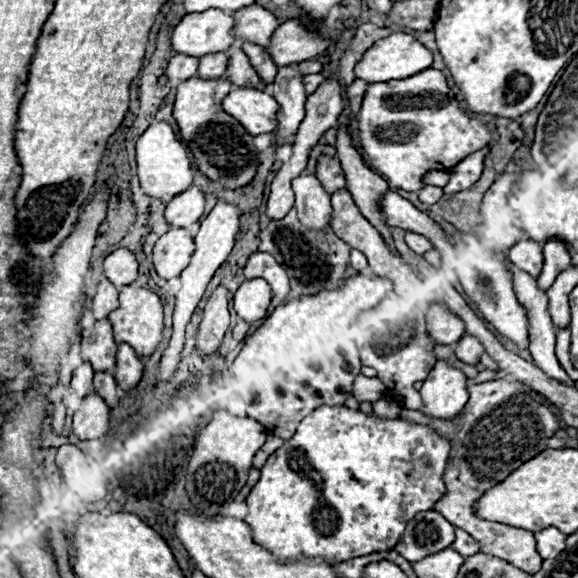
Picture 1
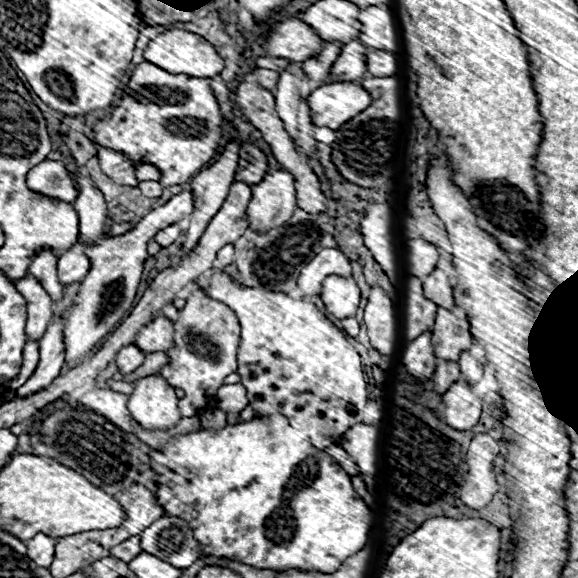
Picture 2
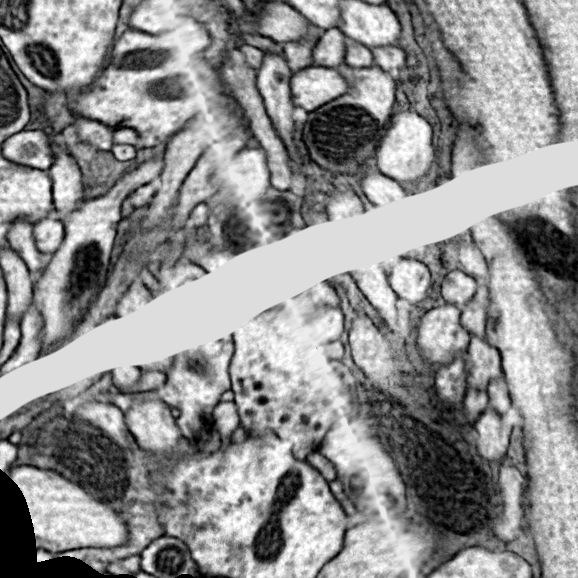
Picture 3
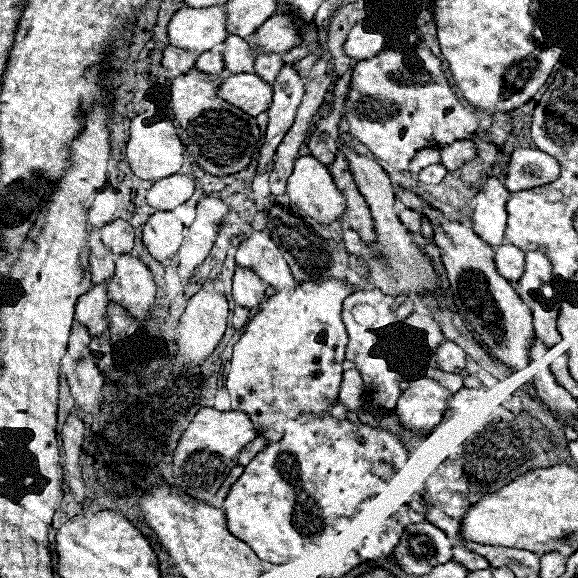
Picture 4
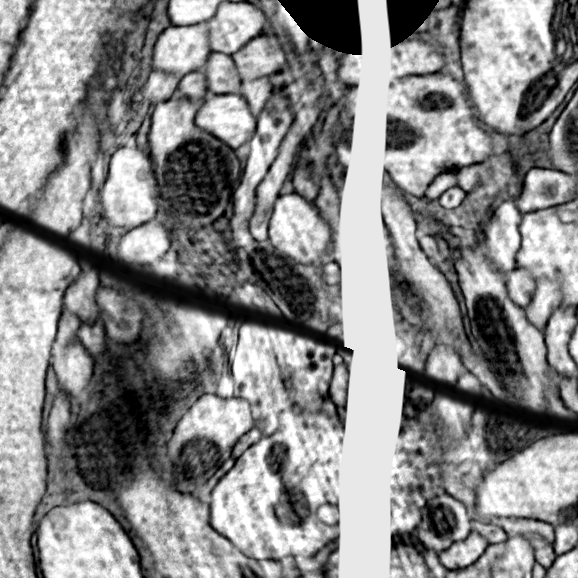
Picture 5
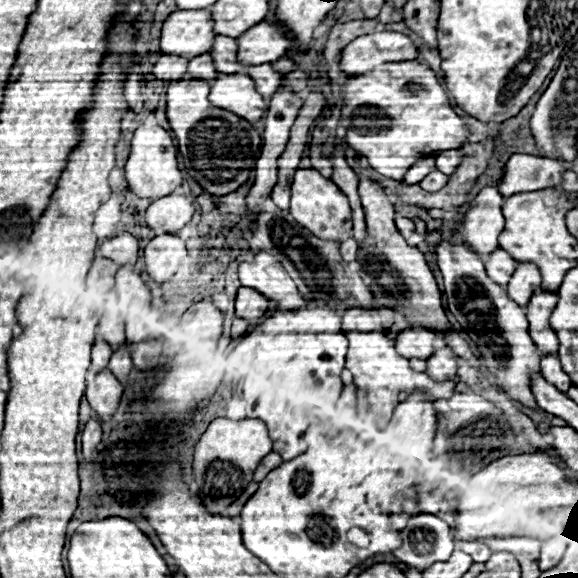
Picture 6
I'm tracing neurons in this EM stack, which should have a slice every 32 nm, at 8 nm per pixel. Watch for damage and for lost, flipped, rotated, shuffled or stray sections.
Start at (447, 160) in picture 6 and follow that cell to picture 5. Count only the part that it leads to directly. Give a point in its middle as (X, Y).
(469, 178)

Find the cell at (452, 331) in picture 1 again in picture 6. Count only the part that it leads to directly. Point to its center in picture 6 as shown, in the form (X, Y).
(417, 343)

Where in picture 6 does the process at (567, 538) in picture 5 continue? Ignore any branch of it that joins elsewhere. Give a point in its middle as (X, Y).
(553, 553)

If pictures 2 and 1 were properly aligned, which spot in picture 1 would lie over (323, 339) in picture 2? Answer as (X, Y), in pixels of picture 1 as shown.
(266, 346)

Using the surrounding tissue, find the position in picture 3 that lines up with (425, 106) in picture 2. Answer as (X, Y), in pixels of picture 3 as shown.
(447, 99)

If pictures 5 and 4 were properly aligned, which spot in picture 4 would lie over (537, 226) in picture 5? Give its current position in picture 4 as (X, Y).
(524, 204)

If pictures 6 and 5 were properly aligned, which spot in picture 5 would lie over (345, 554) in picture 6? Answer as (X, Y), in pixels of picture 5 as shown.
(315, 532)

